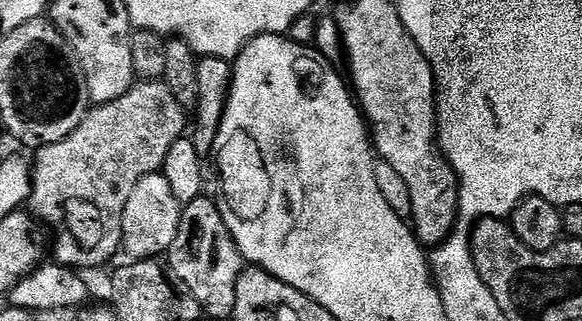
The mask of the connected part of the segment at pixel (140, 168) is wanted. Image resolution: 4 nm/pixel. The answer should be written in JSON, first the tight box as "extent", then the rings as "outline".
{"extent":[28,80,188,271],"outline":[[[139,80],[124,95],[120,95],[120,99],[116,99],[112,103],[104,103],[103,105],[94,105],[90,112],[86,114],[86,118],[80,123],[80,127],[76,127],[76,131],[72,131],[72,135],[68,135],[68,139],[64,139],[60,143],[52,143],[45,145],[37,150],[36,156],[33,158],[32,170],[33,181],[31,183],[31,193],[28,200],[28,209],[31,214],[39,222],[42,221],[46,225],[54,228],[54,257],[53,260],[60,265],[67,265],[69,269],[75,271],[87,271],[86,269],[98,269],[101,265],[106,265],[113,259],[122,249],[122,220],[124,219],[124,207],[128,203],[128,198],[132,196],[132,187],[136,187],[136,183],[140,183],[140,179],[144,179],[148,175],[159,172],[161,170],[164,159],[168,155],[168,151],[172,151],[175,143],[181,139],[188,129],[188,113],[177,102],[175,95],[169,90],[161,80],[144,81]]]}

